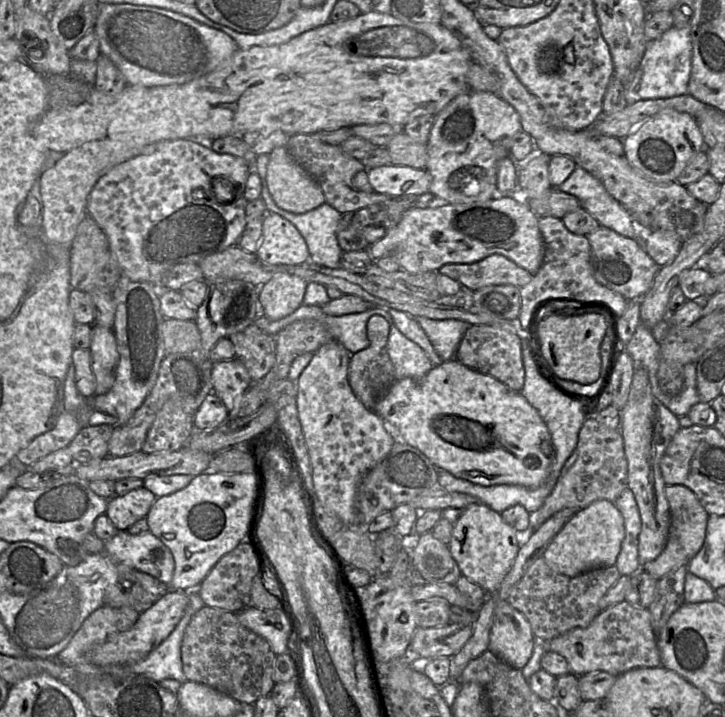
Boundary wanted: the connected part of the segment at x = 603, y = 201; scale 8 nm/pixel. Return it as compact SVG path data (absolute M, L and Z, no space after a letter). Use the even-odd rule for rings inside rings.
M576 166L572 174L557 188L574 195L580 201L581 207L587 210L600 226L635 239L643 247L646 233L638 229L628 211L608 193L602 182L588 171Z

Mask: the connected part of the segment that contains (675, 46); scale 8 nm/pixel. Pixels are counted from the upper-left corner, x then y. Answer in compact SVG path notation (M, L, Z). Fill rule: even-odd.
M690 24L678 28L672 26L660 38L647 41L641 62L628 83L625 83L625 100L630 105L640 100L672 98L688 93L692 68L692 41Z

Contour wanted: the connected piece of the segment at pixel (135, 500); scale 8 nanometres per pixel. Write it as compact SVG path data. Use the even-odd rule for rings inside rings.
M144 487L114 495L108 500L105 515L119 531L125 531L138 520L145 518L156 496Z

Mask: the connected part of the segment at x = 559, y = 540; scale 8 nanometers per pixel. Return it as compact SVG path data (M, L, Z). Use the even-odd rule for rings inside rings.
M596 500L578 510L552 539L542 557L557 573L574 577L594 568L615 564L625 536L624 519L614 502Z

